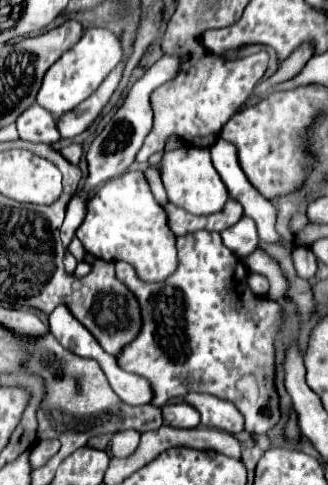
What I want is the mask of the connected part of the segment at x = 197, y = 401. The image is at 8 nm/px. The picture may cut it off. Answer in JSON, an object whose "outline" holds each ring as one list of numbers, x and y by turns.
{"outline":[[188,394,184,400,202,414,204,426,220,428,220,430,226,430,232,434,242,432,244,420,240,418,240,412,236,412,234,404,228,404,216,396,208,396,208,394]]}

